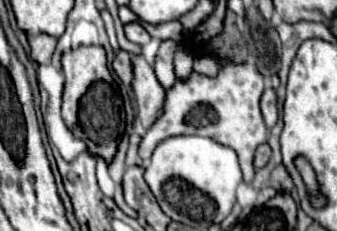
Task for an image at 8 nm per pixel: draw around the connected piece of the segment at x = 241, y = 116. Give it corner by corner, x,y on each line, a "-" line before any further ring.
247,62
247,66
221,66
215,78
207,78
193,72
187,82
177,80
175,86
167,90
163,116
147,130
147,134
141,140
139,146
141,158
149,160
155,146
169,136
199,134
233,148
239,156
243,180
245,184
251,184
255,176
255,166
253,166
255,148
267,142
267,126
263,122
263,116
259,114
261,94
263,94
263,76
255,70
251,62

